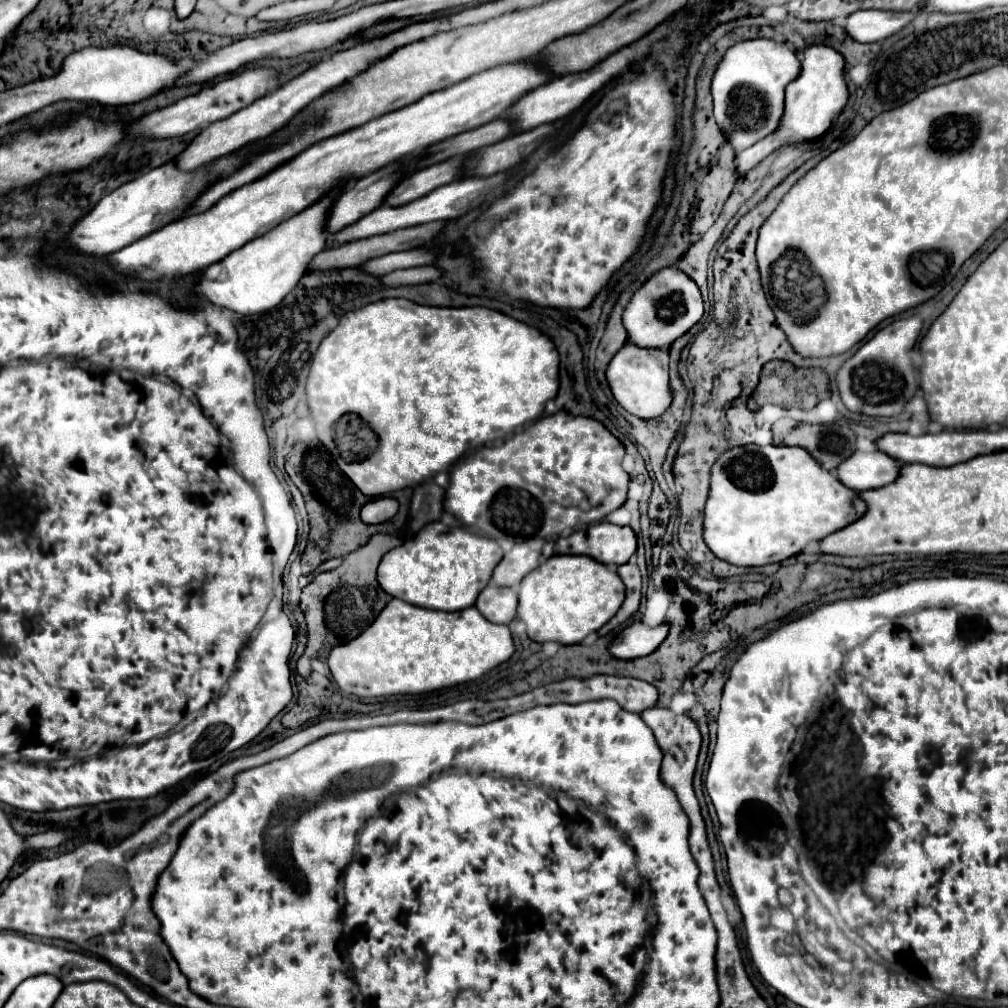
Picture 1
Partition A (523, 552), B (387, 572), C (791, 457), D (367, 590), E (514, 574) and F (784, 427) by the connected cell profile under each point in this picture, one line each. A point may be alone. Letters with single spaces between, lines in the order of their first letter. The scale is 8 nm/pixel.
A E
B
C
D
F

